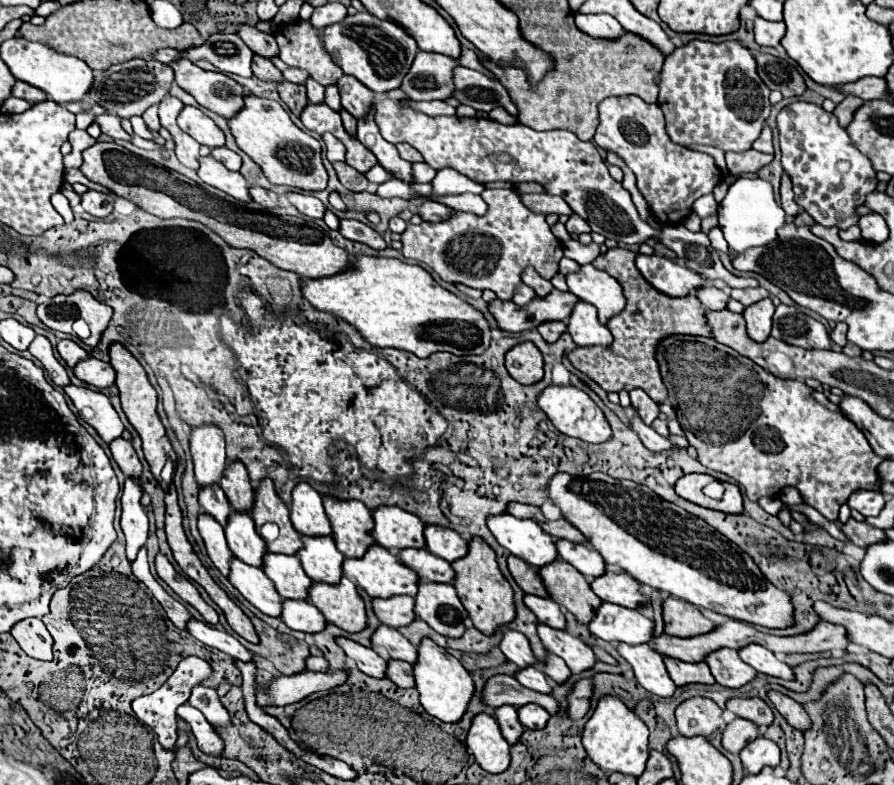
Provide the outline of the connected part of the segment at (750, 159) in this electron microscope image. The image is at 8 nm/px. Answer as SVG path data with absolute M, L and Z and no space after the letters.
M748 149L744 153L726 153L726 165L732 175L740 175L740 173L750 173L750 171L760 171L764 165L772 161L772 157L774 155Z

